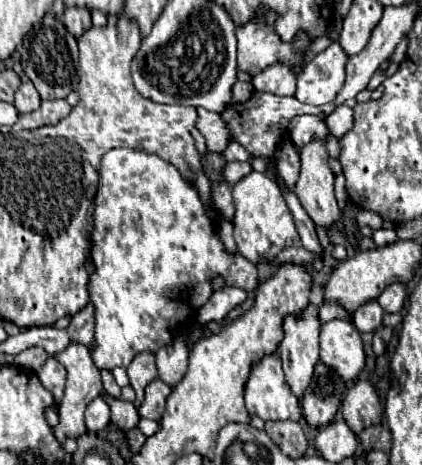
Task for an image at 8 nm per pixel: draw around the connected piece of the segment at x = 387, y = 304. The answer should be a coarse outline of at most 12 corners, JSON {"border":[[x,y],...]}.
{"border":[[392,283],[378,303],[386,313],[398,313],[406,299],[404,285]]}

